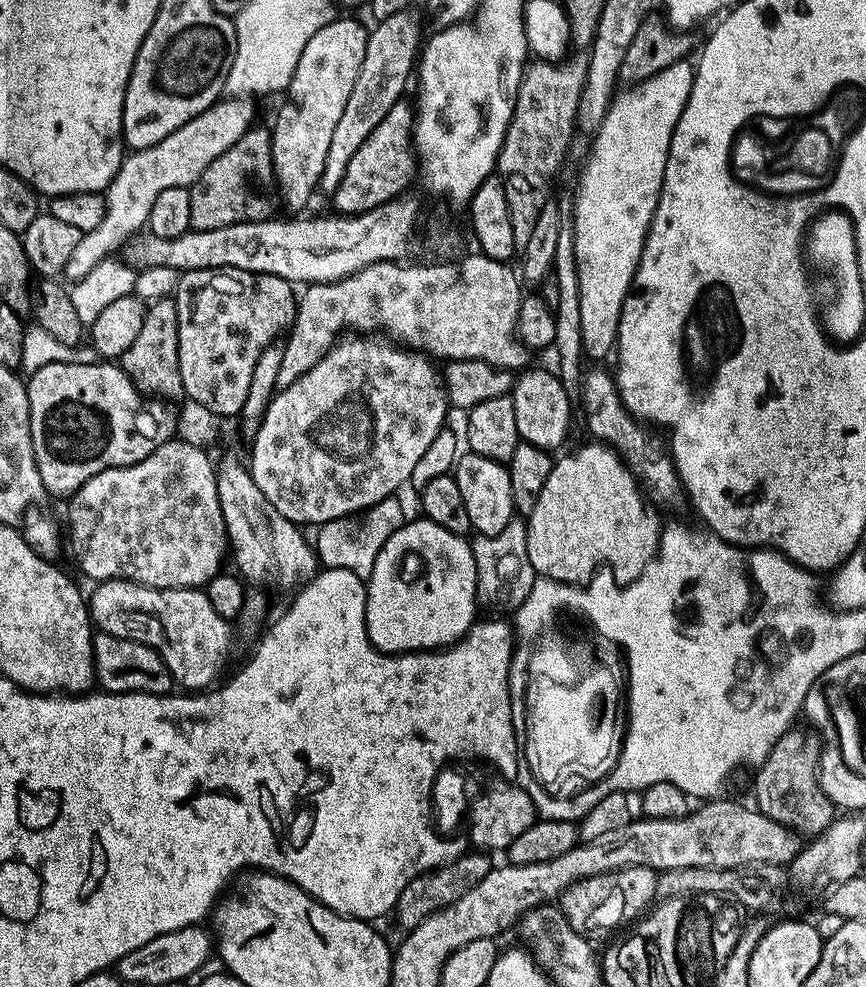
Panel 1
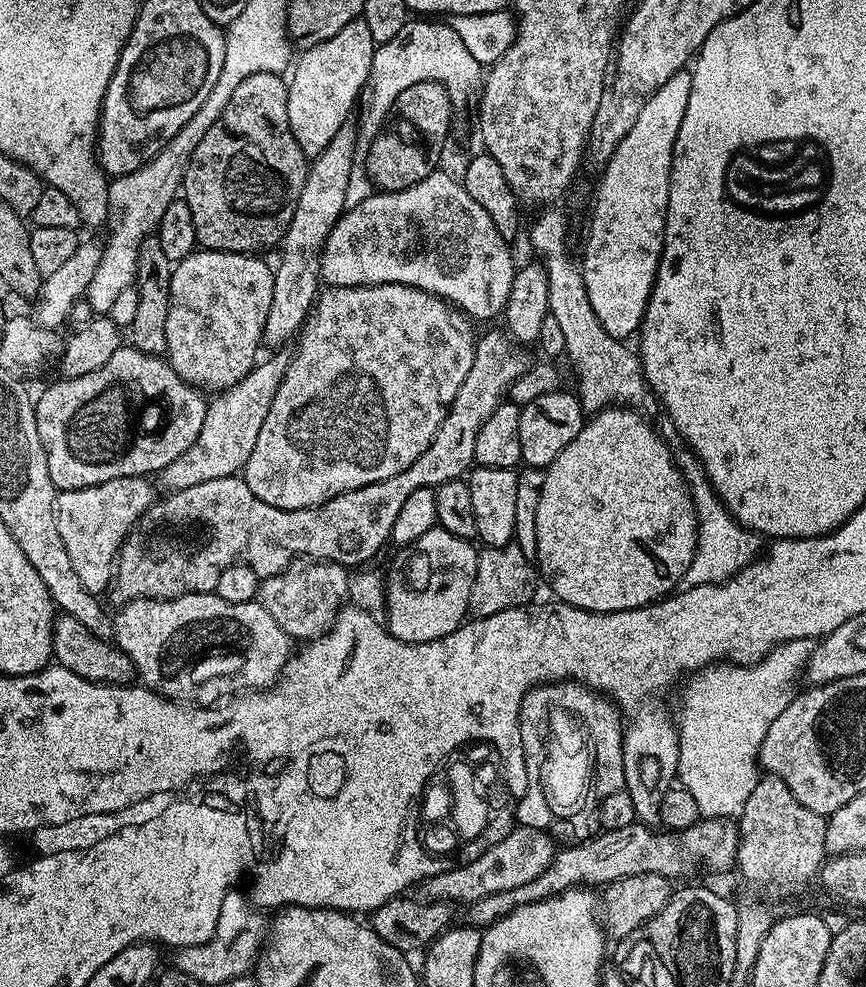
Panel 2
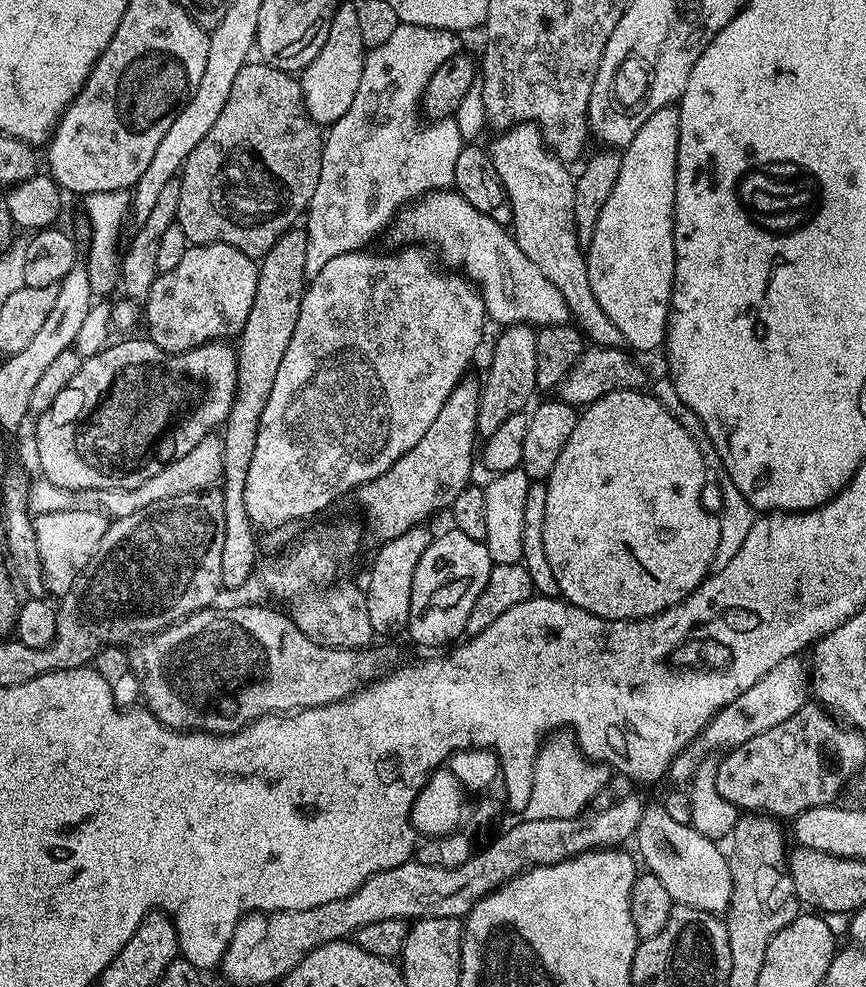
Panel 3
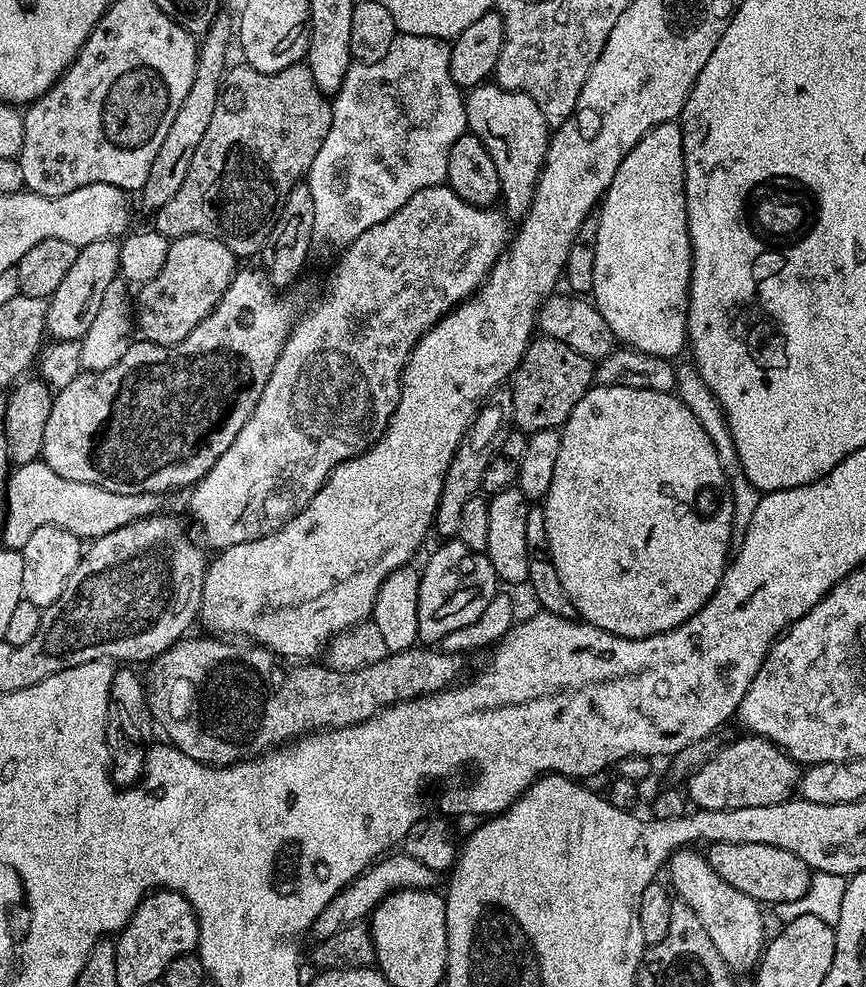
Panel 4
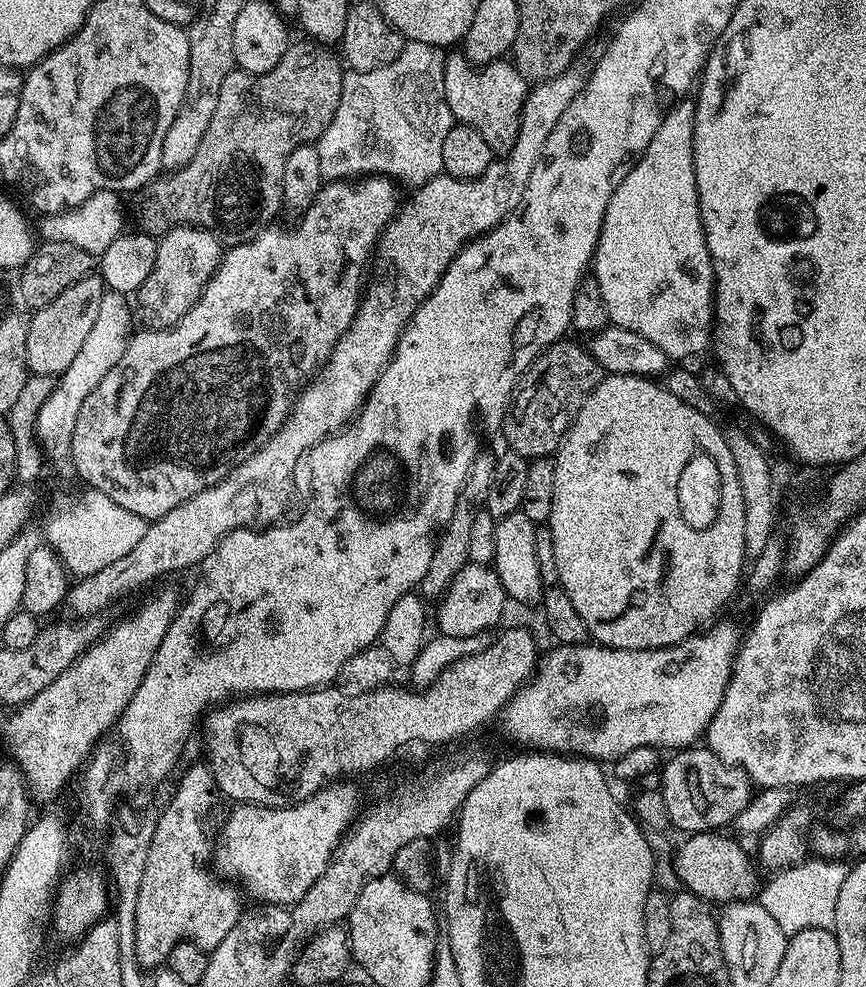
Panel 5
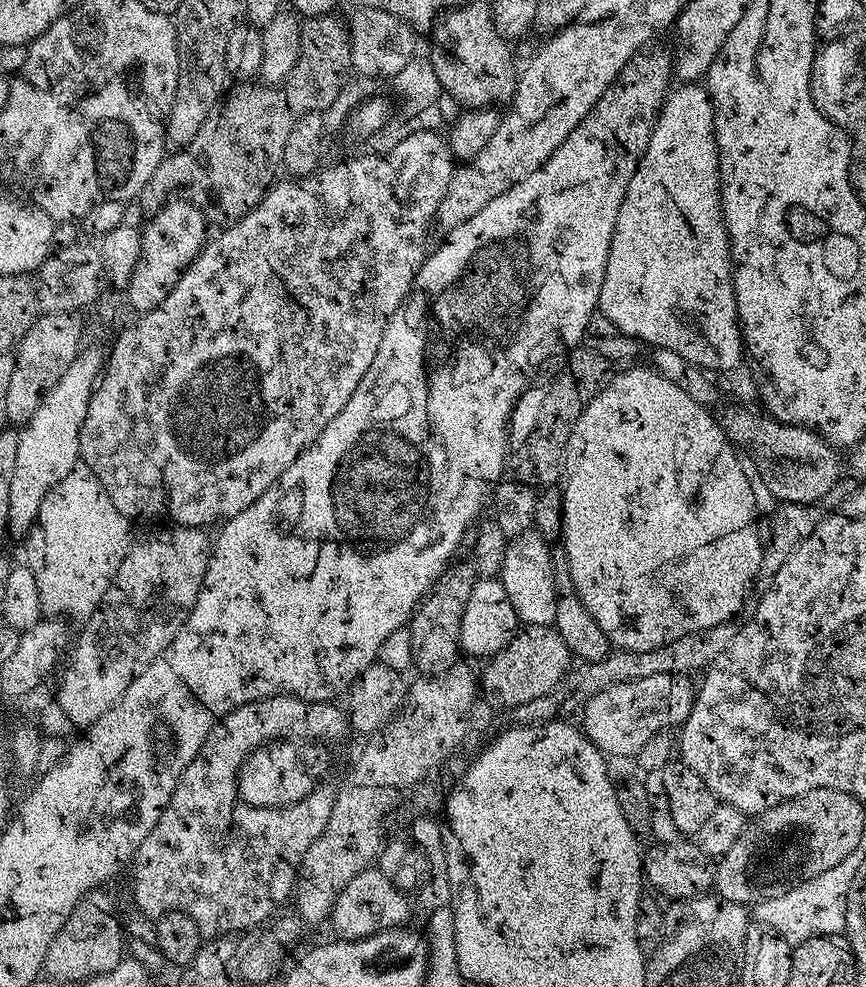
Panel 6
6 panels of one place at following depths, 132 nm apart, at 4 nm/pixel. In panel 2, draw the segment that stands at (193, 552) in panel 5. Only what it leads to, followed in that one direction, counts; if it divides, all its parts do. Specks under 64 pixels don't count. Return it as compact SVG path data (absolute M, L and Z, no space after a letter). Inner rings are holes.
M367 284L361 288L329 288L325 287L323 291L316 297L316 303L312 309L311 316L304 322L304 327L299 333L298 341L300 345L296 348L296 353L291 353L288 361L288 369L282 378L282 382L278 386L278 394L274 394L274 398L270 402L270 414L266 414L266 422L262 422L262 431L258 434L258 442L254 442L254 450L250 450L250 458L245 462L242 469L242 479L250 486L250 490L254 490L254 494L262 502L268 504L269 509L281 508L289 512L290 510L302 510L303 508L313 508L319 504L324 504L328 500L333 500L338 494L349 492L350 490L358 490L362 486L370 486L374 482L382 482L386 478L394 478L394 474L402 474L402 470L406 470L406 466L410 466L420 455L426 450L426 446L430 446L430 442L434 438L434 434L442 426L442 418L446 418L448 407L454 402L454 398L458 394L462 381L466 378L466 374L470 374L470 366L474 362L474 350L476 349L476 340L472 336L472 328L469 317L463 312L457 310L447 300L440 297L418 290L414 286L406 286L405 284Z

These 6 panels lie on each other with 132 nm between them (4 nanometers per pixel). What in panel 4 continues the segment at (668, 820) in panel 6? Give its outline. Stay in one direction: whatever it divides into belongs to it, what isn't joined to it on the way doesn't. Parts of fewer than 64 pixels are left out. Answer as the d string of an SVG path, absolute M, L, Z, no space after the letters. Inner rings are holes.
M751 734L711 753L708 761L687 777L686 795L700 810L726 810L742 806L781 804L797 791L801 769L781 749Z

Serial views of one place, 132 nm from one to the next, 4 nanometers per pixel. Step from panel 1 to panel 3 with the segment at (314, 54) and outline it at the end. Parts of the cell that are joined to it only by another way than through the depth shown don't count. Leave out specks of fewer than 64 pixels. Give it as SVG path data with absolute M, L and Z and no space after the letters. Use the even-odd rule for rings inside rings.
M342 2L336 7L336 13L330 22L330 34L326 34L322 50L318 50L318 54L298 76L304 105L315 124L330 126L338 122L338 118L342 118L346 110L350 110L354 94L358 94L358 82L362 82L365 55L356 4Z

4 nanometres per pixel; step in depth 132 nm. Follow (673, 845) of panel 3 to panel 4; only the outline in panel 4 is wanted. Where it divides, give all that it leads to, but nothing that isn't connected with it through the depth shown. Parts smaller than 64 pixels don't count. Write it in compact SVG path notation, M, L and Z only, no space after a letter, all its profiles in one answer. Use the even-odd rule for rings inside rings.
M677 849L669 857L666 868L670 876L669 885L681 903L690 906L694 914L701 919L706 934L714 942L729 969L753 969L759 963L760 955L766 943L764 936L764 920L761 905L741 891L736 890L716 871L709 866L707 857L703 853L696 853L695 849Z

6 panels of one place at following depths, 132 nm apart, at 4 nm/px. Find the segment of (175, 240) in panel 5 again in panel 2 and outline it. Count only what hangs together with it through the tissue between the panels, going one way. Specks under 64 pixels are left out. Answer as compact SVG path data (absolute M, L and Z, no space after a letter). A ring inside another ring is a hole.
M197 250L190 253L185 260L179 261L179 263L173 267L172 277L170 278L168 313L166 314L166 359L168 363L171 364L172 369L178 374L178 378L182 378L187 384L192 384L205 393L222 394L230 386L234 386L234 382L246 378L246 374L251 368L256 367L258 363L256 351L261 351L264 338L264 327L266 326L266 314L270 314L270 298L274 298L274 278L272 277L274 271L273 265L271 263L268 265L266 261L259 260L260 258L259 255L246 252Z

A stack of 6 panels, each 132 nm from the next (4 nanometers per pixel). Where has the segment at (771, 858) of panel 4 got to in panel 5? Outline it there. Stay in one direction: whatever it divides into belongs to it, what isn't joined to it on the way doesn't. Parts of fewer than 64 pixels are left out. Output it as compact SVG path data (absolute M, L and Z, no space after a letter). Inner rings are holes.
M723 831L693 832L685 835L676 852L676 876L683 887L696 896L716 906L725 906L735 901L751 901L762 887L761 873L755 859L740 848L739 839L731 840Z

